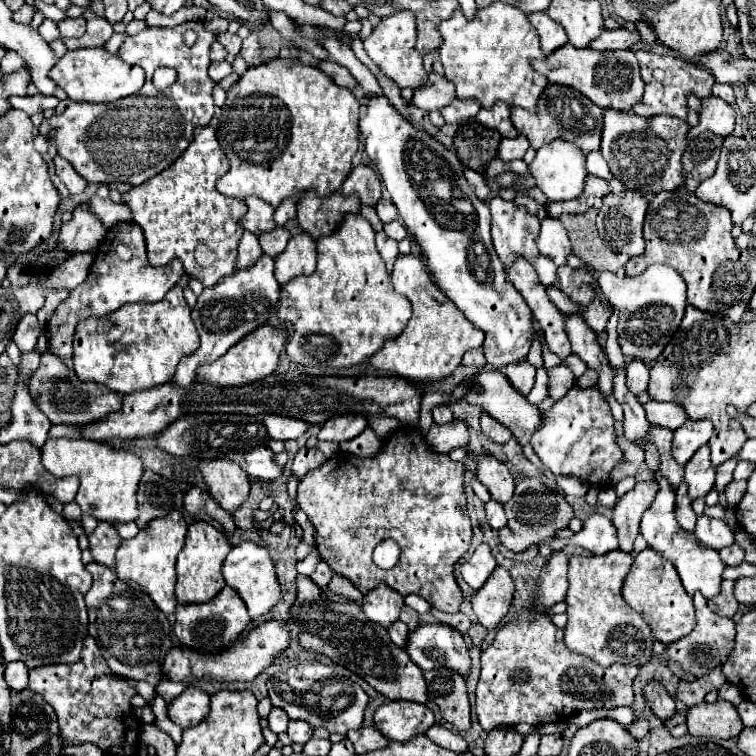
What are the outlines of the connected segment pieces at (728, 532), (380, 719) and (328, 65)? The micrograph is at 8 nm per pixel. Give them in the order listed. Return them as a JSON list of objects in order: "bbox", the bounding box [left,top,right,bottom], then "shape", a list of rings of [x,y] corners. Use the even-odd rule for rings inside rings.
[{"bbox":[694,515,734,549],"shape":[[[700,515],[694,529],[696,537],[702,541],[702,545],[710,549],[722,549],[734,543],[734,531],[720,519],[712,519],[706,515]]]},{"bbox":[374,701,434,741],"shape":[[[386,701],[374,713],[376,729],[390,741],[408,741],[434,725],[434,713],[412,701]]]},{"bbox":[316,59,358,89],"shape":[[[328,59],[328,61],[318,61],[316,65],[318,65],[320,69],[324,69],[324,73],[330,75],[336,85],[348,87],[348,89],[356,89],[356,87],[358,87],[358,81],[356,81],[356,79],[352,77],[352,73],[350,73],[348,69],[344,69],[342,65],[338,65],[338,63],[330,61],[330,59]]]}]

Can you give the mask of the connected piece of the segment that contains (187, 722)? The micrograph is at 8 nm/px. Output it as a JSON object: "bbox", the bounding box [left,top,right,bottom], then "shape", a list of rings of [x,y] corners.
{"bbox":[168,687,210,729],"shape":[[[186,687],[182,695],[168,703],[168,717],[182,729],[198,725],[210,711],[208,693],[198,687]]]}

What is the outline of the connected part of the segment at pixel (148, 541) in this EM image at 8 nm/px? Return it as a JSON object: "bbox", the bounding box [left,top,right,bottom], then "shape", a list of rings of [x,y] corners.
{"bbox":[116,511,186,615],"shape":[[[172,511],[164,519],[154,519],[136,537],[122,541],[122,545],[118,547],[118,553],[116,553],[118,577],[124,583],[134,585],[134,587],[142,589],[146,595],[150,595],[150,599],[156,603],[156,607],[164,615],[174,613],[174,609],[178,605],[176,593],[174,593],[174,585],[176,585],[174,563],[176,563],[176,555],[180,553],[180,549],[184,545],[184,537],[186,537],[186,521],[182,519],[182,515],[178,511]]]}

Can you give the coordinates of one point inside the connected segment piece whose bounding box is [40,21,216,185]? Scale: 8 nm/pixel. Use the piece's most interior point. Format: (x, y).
(130, 141)

